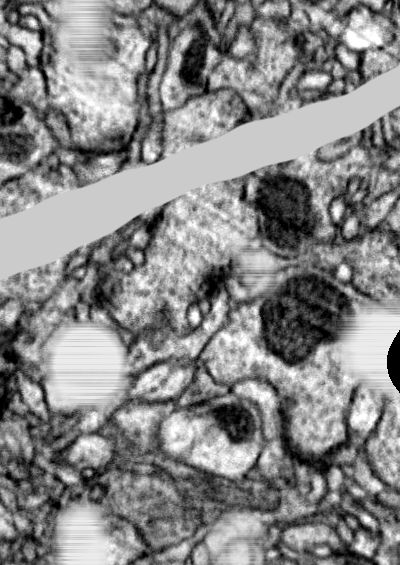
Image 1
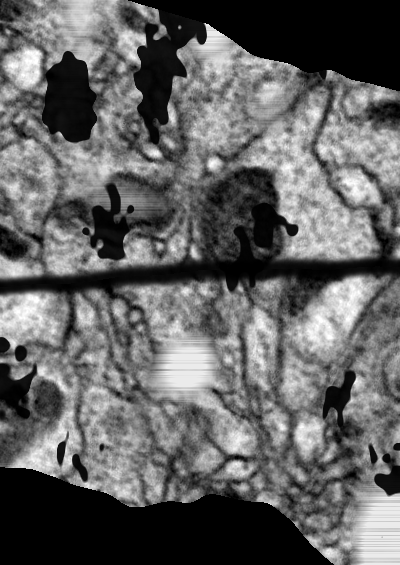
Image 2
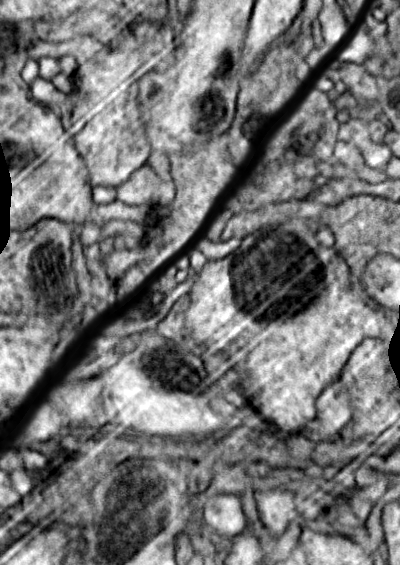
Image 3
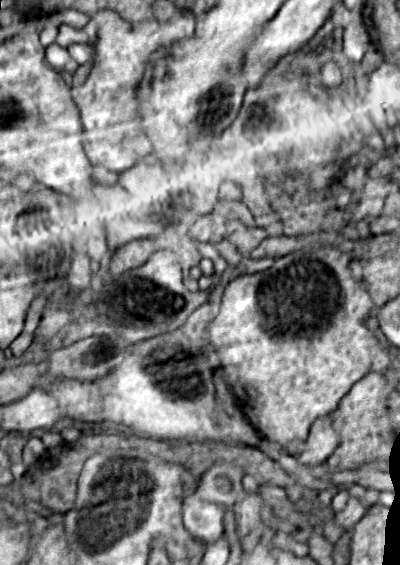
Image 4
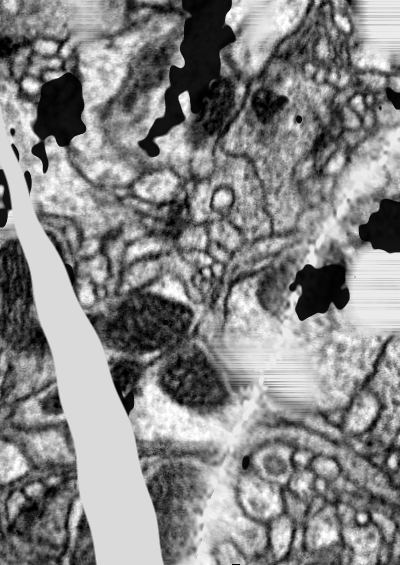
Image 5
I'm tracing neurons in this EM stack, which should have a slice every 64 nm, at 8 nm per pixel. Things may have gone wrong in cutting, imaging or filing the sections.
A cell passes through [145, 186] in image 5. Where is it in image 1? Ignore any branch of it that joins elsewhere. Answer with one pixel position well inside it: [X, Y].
[104, 169]

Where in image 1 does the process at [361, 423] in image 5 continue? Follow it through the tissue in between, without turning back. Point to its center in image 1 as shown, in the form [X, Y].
[368, 405]

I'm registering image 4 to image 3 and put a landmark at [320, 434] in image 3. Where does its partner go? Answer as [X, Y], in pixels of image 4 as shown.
[308, 456]

